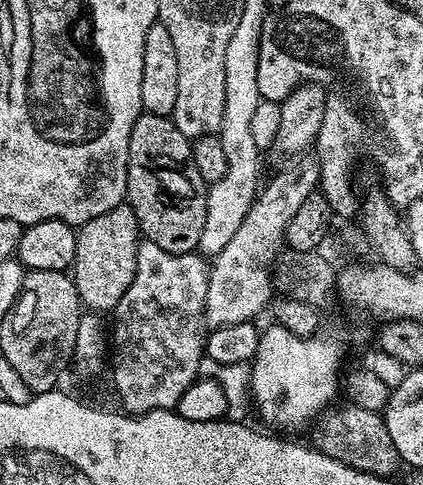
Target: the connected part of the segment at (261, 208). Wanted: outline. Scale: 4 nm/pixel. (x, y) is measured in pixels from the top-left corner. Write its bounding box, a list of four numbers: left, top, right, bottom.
[204,156,320,327]

